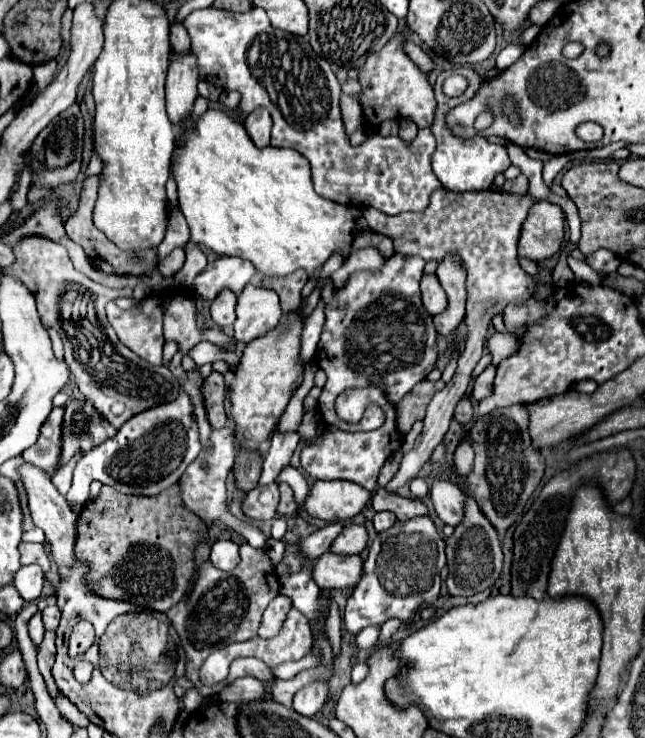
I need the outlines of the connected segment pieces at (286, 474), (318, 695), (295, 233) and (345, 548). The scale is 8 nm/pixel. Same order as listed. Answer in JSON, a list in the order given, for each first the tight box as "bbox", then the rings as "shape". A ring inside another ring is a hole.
[{"bbox":[277,467,309,505],"shape":[[[287,467],[287,469],[283,469],[283,473],[277,477],[277,483],[281,483],[281,481],[285,481],[285,483],[291,485],[291,489],[293,489],[293,497],[295,497],[295,503],[297,503],[297,505],[303,505],[307,493],[309,493],[309,485],[307,485],[305,477],[303,477],[297,469]]]},{"bbox":[293,683,327,717],"shape":[[[311,683],[301,689],[293,699],[293,709],[303,717],[313,717],[317,711],[323,709],[327,701],[327,683]]]},{"bbox":[173,111,395,277],"shape":[[[207,111],[197,127],[193,131],[185,131],[185,137],[183,137],[185,145],[181,149],[175,149],[173,153],[173,175],[177,179],[177,189],[179,189],[179,207],[189,223],[189,229],[191,229],[191,241],[193,243],[203,243],[205,247],[213,249],[215,253],[219,255],[231,255],[231,257],[241,257],[241,259],[247,259],[255,265],[255,269],[265,275],[265,277],[285,277],[297,269],[305,269],[309,277],[313,277],[315,269],[319,269],[333,253],[343,253],[343,259],[347,259],[355,249],[365,249],[365,247],[375,247],[383,257],[391,257],[395,251],[393,251],[393,241],[381,233],[375,233],[373,229],[369,229],[365,217],[363,217],[363,211],[357,209],[357,207],[349,207],[349,205],[341,205],[341,203],[335,203],[335,201],[329,201],[329,199],[323,199],[315,193],[313,189],[313,183],[311,183],[311,167],[307,163],[307,157],[303,157],[301,153],[297,153],[295,149],[275,149],[275,147],[265,147],[265,149],[259,149],[255,145],[251,145],[251,137],[247,137],[247,131],[241,127],[241,123],[235,123],[233,119],[229,119],[225,113],[221,111]]]},{"bbox":[331,525,367,555],"shape":[[[345,525],[345,529],[337,535],[331,545],[331,553],[339,555],[353,555],[361,553],[367,545],[367,531],[361,525]]]}]

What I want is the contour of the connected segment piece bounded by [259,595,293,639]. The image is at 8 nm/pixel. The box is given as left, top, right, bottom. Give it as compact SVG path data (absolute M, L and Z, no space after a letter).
M277 595L269 603L269 607L267 607L265 615L263 615L263 623L259 627L259 635L265 637L265 639L271 639L271 637L279 635L279 631L283 627L283 621L287 617L287 611L291 607L293 607L293 603L291 603L291 599L287 595Z

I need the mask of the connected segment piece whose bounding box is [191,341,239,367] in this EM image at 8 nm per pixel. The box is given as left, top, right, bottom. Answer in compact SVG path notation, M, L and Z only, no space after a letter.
M203 341L199 345L195 345L191 349L191 359L197 363L197 365L205 365L205 363L215 363L215 361L225 361L229 363L231 367L237 367L239 363L239 355L237 353L229 353L229 351L221 351L219 347Z

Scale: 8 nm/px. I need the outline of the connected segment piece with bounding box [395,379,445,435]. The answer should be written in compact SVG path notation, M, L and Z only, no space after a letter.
M423 379L419 385L415 385L411 389L411 393L407 393L407 397L403 397L403 401L399 401L399 405L395 407L397 411L397 429L407 435L407 431L411 429L411 425L419 419L425 417L425 409L431 401L431 397L441 391L445 387L443 381L431 383L427 379Z

